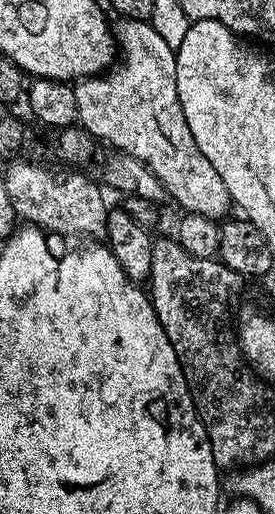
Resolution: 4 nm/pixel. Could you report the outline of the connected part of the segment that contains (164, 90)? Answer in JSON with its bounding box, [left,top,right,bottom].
[75,19,233,220]

